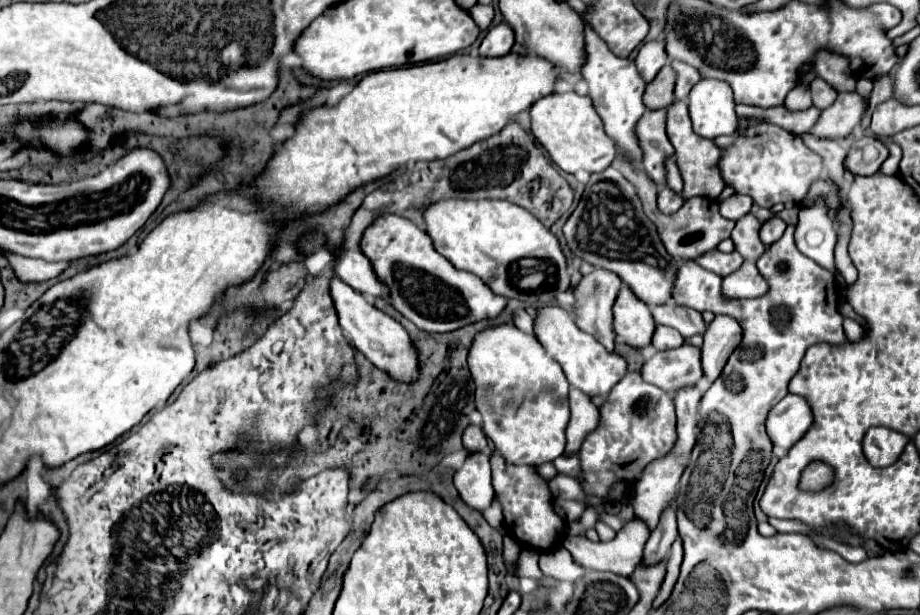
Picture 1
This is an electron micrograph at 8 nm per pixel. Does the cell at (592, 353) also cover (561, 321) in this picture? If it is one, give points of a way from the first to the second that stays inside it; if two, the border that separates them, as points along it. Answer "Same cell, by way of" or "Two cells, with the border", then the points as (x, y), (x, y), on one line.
Same cell, by way of (571, 347)

